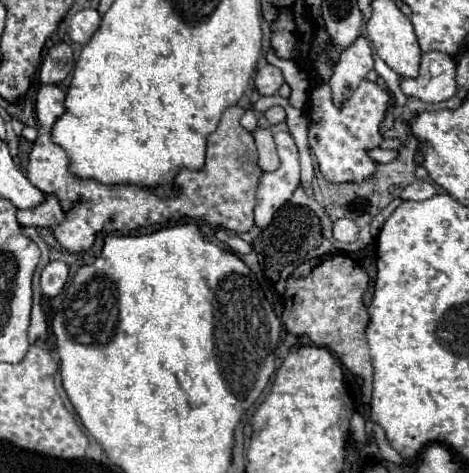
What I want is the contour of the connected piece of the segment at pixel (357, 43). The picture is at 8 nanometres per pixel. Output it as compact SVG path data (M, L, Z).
M358 36L348 48L342 50L340 60L334 68L334 76L330 78L332 86L332 98L334 102L342 102L352 96L360 80L366 78L366 74L372 70L372 50L364 36Z

